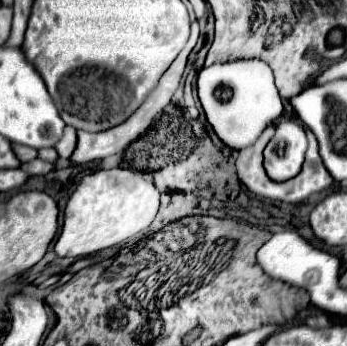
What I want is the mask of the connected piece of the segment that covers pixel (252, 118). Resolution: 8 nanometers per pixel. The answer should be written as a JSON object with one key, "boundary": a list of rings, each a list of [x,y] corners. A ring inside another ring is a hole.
{"boundary":[[[235,60],[227,64],[213,64],[199,70],[199,102],[205,118],[231,150],[251,146],[261,132],[279,118],[281,98],[273,82],[273,72],[263,60]]]}

